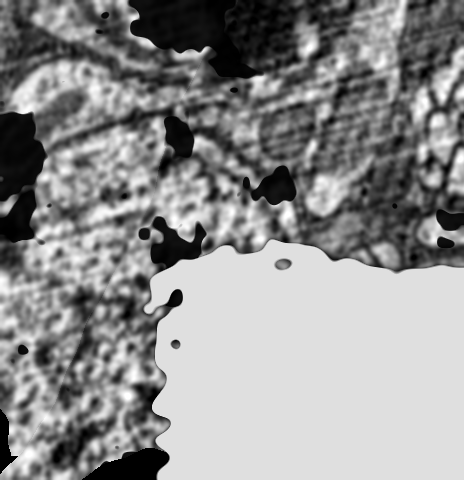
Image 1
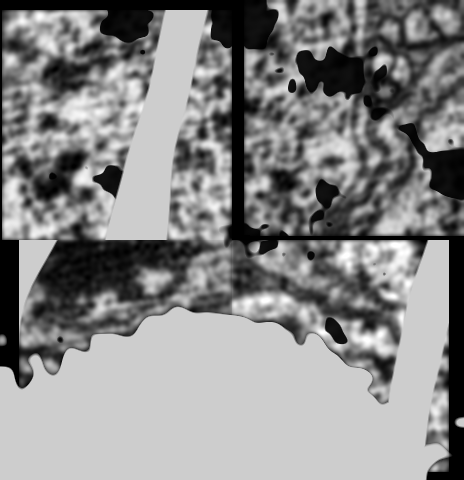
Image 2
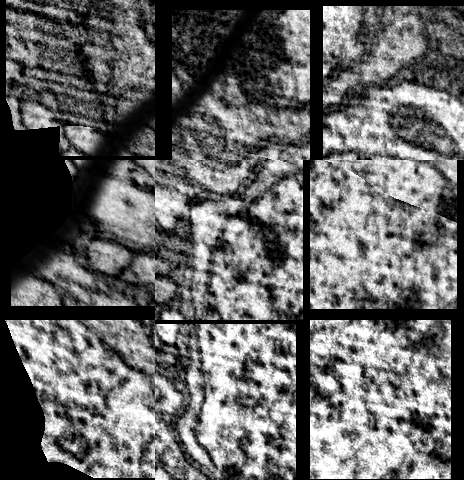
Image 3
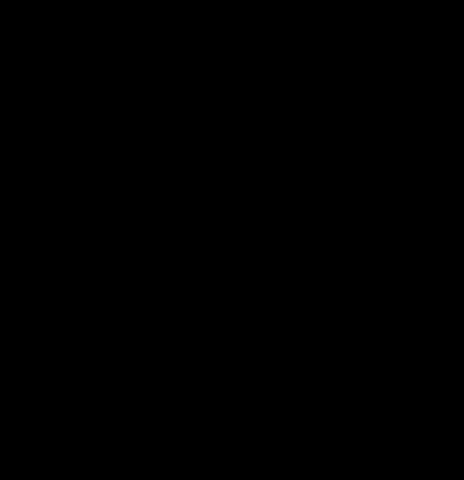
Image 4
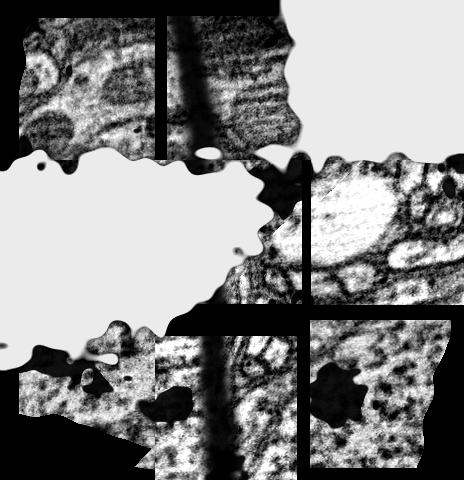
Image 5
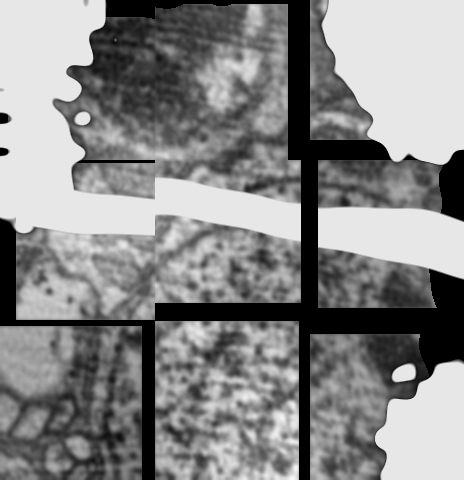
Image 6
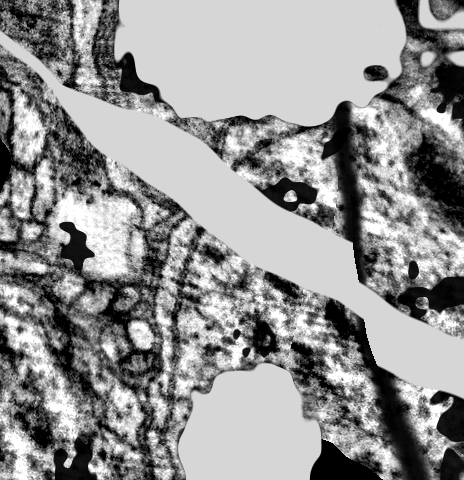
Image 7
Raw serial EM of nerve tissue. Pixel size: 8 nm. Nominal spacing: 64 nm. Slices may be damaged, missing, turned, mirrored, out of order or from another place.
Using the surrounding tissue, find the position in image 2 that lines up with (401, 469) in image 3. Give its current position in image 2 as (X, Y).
(94, 202)

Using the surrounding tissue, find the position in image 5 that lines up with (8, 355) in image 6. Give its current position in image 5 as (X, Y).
(363, 235)

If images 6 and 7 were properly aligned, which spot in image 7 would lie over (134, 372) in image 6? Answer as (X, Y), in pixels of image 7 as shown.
(207, 278)

